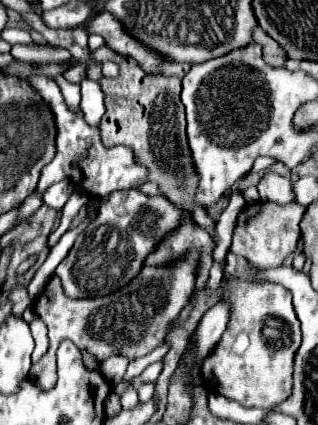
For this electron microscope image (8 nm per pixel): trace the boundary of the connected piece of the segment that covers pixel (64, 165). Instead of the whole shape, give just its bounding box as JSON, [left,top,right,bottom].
[27,75,147,197]

